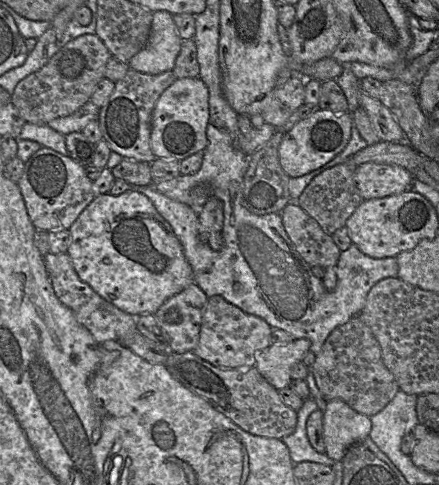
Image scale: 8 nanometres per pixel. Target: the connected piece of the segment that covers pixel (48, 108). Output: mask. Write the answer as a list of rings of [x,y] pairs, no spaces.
[[[82,35],[62,47],[40,70],[21,80],[11,95],[11,104],[26,123],[36,126],[67,117],[90,101],[98,83],[104,78],[110,58],[110,52],[97,35]]]

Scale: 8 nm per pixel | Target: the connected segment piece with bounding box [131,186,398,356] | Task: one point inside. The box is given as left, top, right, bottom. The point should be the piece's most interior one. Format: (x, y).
(268, 278)

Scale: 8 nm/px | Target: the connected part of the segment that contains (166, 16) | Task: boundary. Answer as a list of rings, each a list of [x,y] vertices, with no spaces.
[[[156,11],[153,13],[147,44],[131,58],[128,66],[130,69],[149,75],[172,71],[182,41],[173,15],[166,11]]]

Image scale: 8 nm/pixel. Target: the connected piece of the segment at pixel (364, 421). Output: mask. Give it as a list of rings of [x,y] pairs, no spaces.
[[[340,399],[327,401],[323,411],[326,455],[335,462],[343,459],[348,447],[361,443],[371,431],[370,417],[358,413]]]

